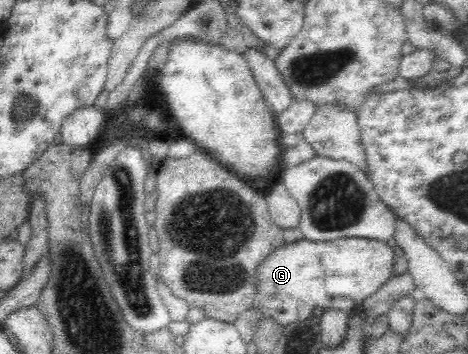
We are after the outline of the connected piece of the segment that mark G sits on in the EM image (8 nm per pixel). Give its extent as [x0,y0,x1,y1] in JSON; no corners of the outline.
[253,238,394,327]

